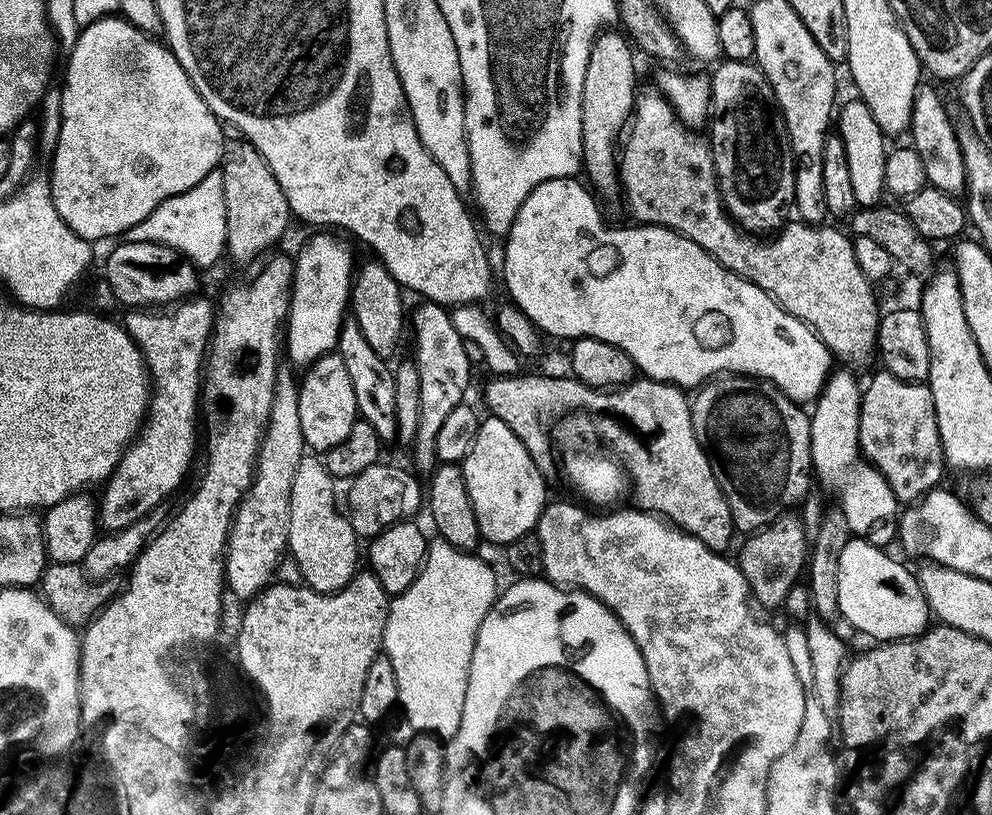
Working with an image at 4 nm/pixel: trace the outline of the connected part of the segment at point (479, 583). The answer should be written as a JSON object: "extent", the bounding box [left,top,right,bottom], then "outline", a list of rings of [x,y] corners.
{"extent":[382,538,498,738],"outline":[[[439,538],[429,539],[424,564],[414,582],[404,592],[395,593],[388,606],[382,652],[387,656],[390,666],[394,666],[394,678],[398,678],[399,711],[404,711],[409,726],[417,728],[420,734],[452,738],[462,722],[462,706],[466,702],[474,642],[498,595],[495,570],[476,554],[472,550],[455,548],[450,542]]]}

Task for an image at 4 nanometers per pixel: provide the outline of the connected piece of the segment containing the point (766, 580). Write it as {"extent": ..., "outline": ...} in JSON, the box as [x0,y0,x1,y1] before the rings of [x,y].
{"extent":[738,514,810,609],"outline":[[[796,514],[782,515],[773,524],[767,524],[759,532],[751,533],[745,539],[748,541],[740,548],[738,563],[748,583],[751,599],[764,608],[779,609],[787,592],[798,583],[806,568],[810,536],[804,533],[803,522],[792,515]]]}

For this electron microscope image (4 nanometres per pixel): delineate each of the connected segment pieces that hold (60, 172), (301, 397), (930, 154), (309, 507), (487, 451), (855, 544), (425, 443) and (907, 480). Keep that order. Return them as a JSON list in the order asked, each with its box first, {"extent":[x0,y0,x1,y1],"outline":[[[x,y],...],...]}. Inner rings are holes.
[{"extent":[50,14,226,242],"outline":[[[113,14],[83,25],[67,56],[68,65],[64,68],[64,84],[62,83],[60,88],[62,94],[62,126],[58,130],[56,146],[50,152],[50,156],[52,156],[50,187],[54,210],[58,210],[62,222],[66,222],[66,226],[70,226],[70,230],[74,230],[74,234],[78,234],[83,240],[89,242],[104,240],[107,236],[123,237],[134,226],[138,226],[138,222],[145,220],[163,200],[198,186],[198,182],[202,182],[202,178],[206,178],[206,174],[217,171],[221,167],[222,157],[226,152],[226,141],[220,129],[221,121],[217,120],[216,115],[206,106],[206,102],[190,82],[186,70],[182,70],[181,57],[173,52],[167,43],[146,35],[145,32],[138,30],[123,16]]]},{"extent":[298,354,358,453],"outline":[[[325,354],[307,365],[304,381],[298,384],[298,418],[302,422],[305,445],[313,453],[329,452],[334,446],[346,442],[346,434],[358,418],[354,382],[346,371],[346,362],[339,354]]]},{"extent":[911,82,968,197],"outline":[[[928,82],[921,83],[914,94],[911,136],[911,147],[916,149],[918,158],[922,158],[922,166],[926,166],[928,184],[942,190],[942,194],[963,197],[968,186],[968,179],[966,178],[966,162],[962,162],[962,146],[956,137],[956,124],[948,117],[948,108],[944,105],[939,90],[931,88]]]},{"extent":[288,454,358,592],"outline":[[[305,454],[294,470],[290,490],[290,522],[288,523],[288,552],[300,567],[303,583],[316,592],[337,592],[352,581],[358,571],[356,543],[358,537],[352,521],[336,505],[334,477],[325,470],[323,459]]]},{"extent":[462,415,550,546],"outline":[[[494,415],[481,419],[480,429],[470,450],[464,455],[462,467],[466,478],[466,490],[470,494],[470,506],[474,506],[474,518],[485,541],[507,546],[518,538],[529,535],[535,529],[544,512],[544,505],[550,500],[548,488],[544,485],[547,484],[546,478],[538,470],[538,466],[534,466],[534,458],[530,458],[526,446],[520,441],[518,434],[514,434],[514,430],[506,426],[506,422],[502,422]]]},{"extent":[838,538,930,642],"outline":[[[849,538],[838,559],[838,608],[839,615],[852,628],[873,636],[873,641],[887,642],[890,640],[905,640],[907,636],[918,636],[930,624],[930,611],[927,598],[920,588],[917,573],[906,565],[899,564],[892,556],[887,556],[876,544],[871,544],[868,538]]]},{"extent":[410,302,472,473],"outline":[[[420,302],[416,309],[410,312],[410,336],[416,339],[416,380],[420,383],[420,413],[416,416],[416,437],[412,440],[412,460],[416,463],[417,473],[431,473],[438,461],[436,459],[436,447],[438,446],[438,434],[446,423],[446,417],[450,410],[464,401],[464,396],[470,391],[468,384],[472,380],[472,360],[468,357],[469,345],[464,337],[458,334],[454,326],[449,309],[442,304]]]},{"extent":[860,370,946,502],"outline":[[[883,370],[863,385],[860,451],[877,468],[900,502],[915,502],[941,483],[946,473],[944,447],[938,434],[934,394],[924,382],[906,382]]]}]

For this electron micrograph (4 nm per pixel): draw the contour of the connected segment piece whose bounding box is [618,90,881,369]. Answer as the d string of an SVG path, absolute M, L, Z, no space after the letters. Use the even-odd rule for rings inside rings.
M641 91L639 95L637 95L636 106L633 108L630 117L630 127L623 137L622 147L618 152L620 188L622 189L622 196L624 192L624 200L628 203L628 212L633 216L633 221L635 221L636 224L657 224L663 228L674 230L686 238L690 238L690 242L702 246L702 250L709 252L727 272L731 272L734 276L740 276L752 284L757 284L767 296L774 298L791 316L798 318L805 326L812 329L816 337L827 346L828 351L832 353L833 357L835 357L841 365L851 366L853 369L856 369L862 367L871 356L873 359L874 353L876 352L876 327L880 324L881 313L879 311L876 312L876 296L872 293L872 288L874 288L873 281L865 278L862 274L862 270L858 267L858 258L854 258L852 240L849 239L849 237L844 237L836 228L824 228L825 226L805 224L803 222L795 222L796 224L792 224L793 222L785 223L784 227L771 238L761 238L759 235L744 231L744 229L728 215L728 211L724 208L724 204L720 200L720 187L716 184L716 171L714 170L712 150L709 141L705 139L705 137L703 140L703 138L700 137L701 133L699 131L687 128L683 122L676 117L676 112L672 109L666 97L661 96L659 91L651 91L652 92Z

